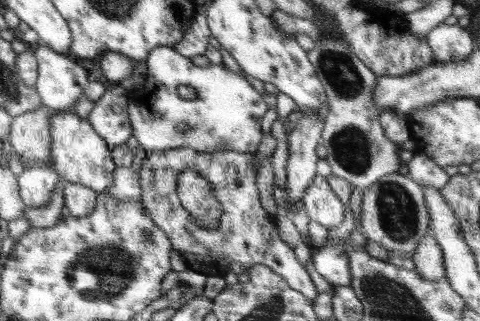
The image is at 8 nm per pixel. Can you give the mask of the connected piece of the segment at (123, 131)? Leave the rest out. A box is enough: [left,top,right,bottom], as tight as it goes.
[87,83,134,151]

